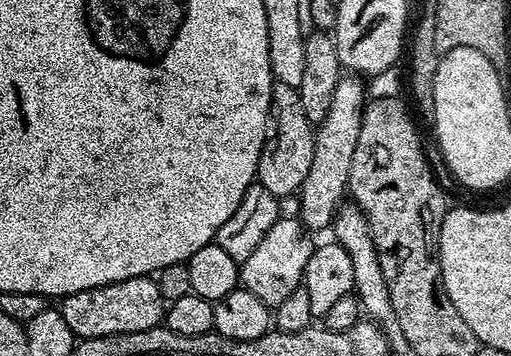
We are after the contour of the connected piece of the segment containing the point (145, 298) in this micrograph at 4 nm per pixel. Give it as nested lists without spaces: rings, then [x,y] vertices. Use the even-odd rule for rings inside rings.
[[[151,276],[125,278],[121,282],[69,294],[62,297],[58,310],[65,318],[69,330],[73,330],[79,340],[129,334],[129,330],[149,330],[163,324],[165,320],[165,301],[159,289],[159,281]]]

